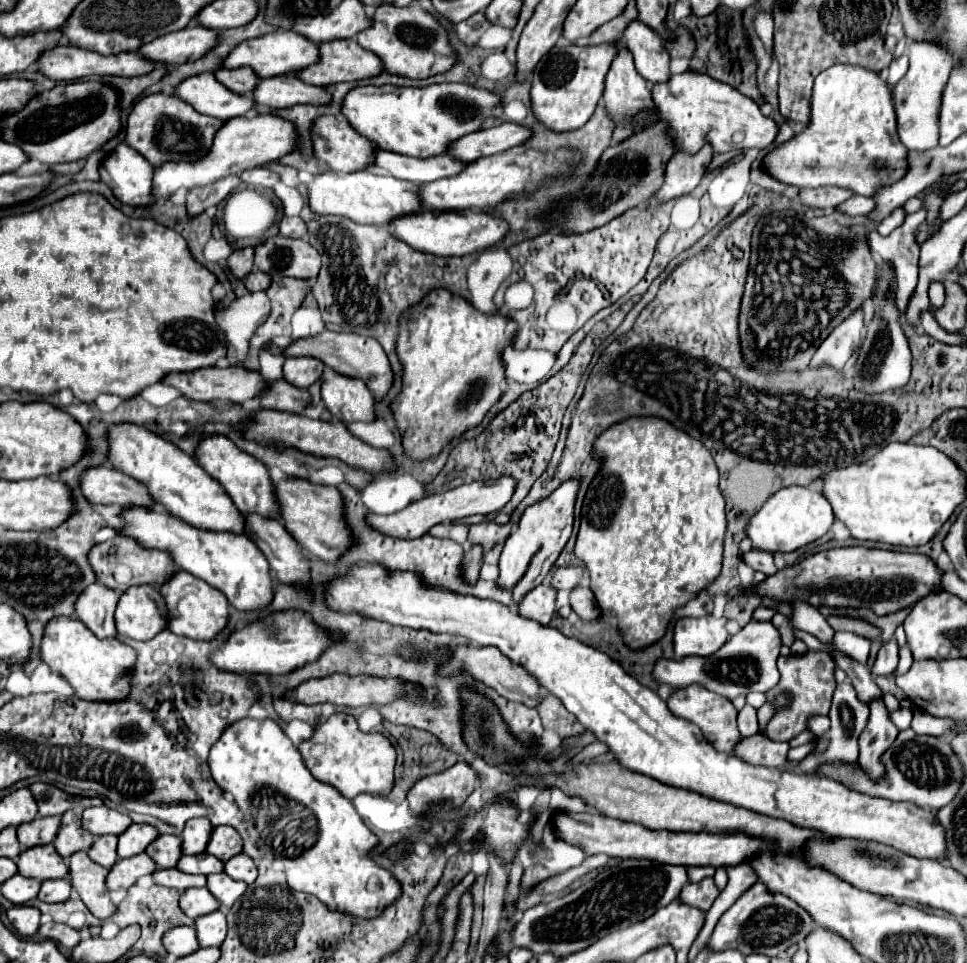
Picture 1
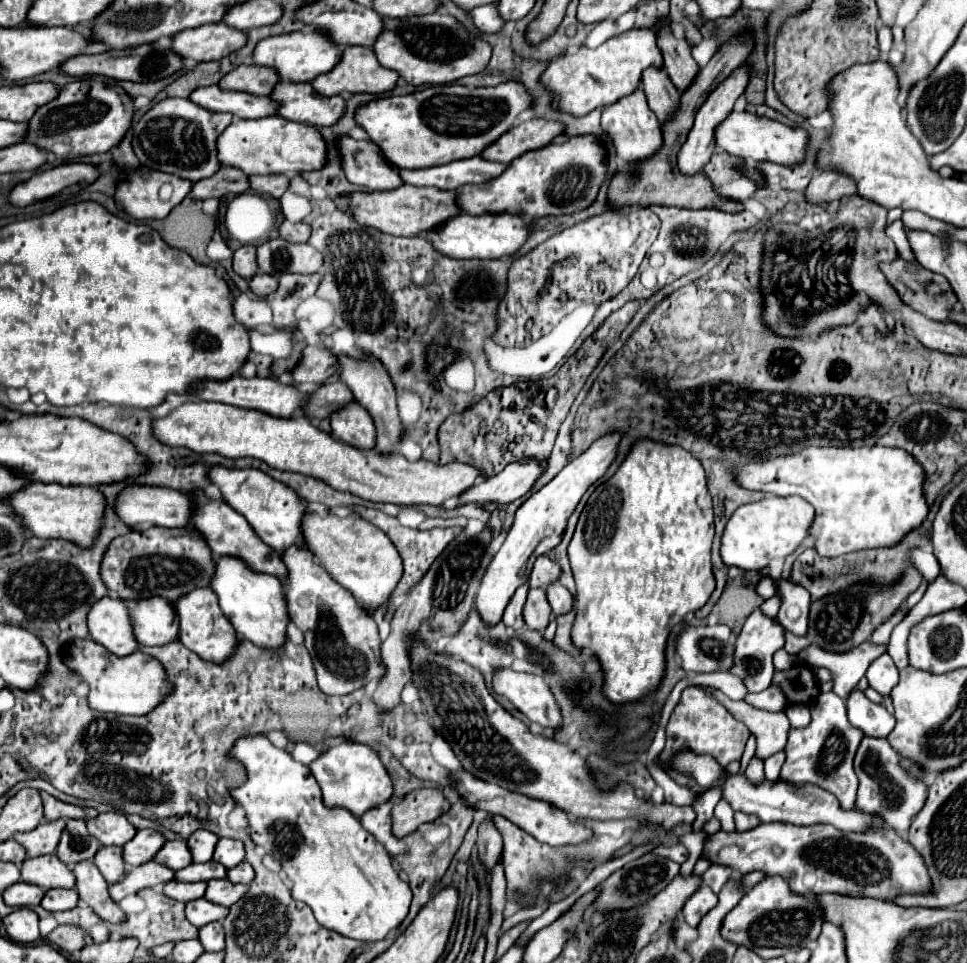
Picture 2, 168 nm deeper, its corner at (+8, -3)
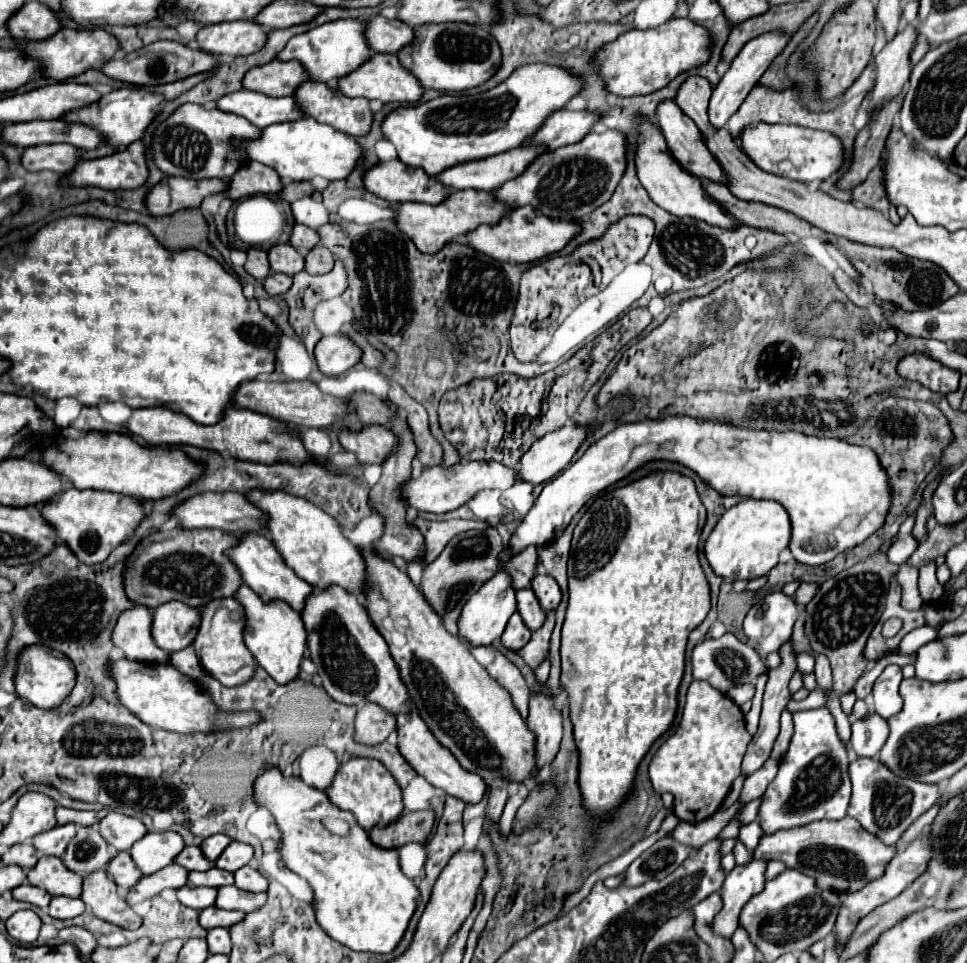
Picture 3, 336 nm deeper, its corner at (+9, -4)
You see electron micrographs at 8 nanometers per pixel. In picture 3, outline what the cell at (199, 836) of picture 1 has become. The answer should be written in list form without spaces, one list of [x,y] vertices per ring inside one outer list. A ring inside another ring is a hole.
[[[214,834],[214,836],[206,838],[206,840],[200,844],[200,848],[202,848],[202,854],[206,854],[206,858],[208,858],[210,862],[214,862],[230,842],[232,842],[232,840],[230,840],[228,836],[224,836],[224,834]]]

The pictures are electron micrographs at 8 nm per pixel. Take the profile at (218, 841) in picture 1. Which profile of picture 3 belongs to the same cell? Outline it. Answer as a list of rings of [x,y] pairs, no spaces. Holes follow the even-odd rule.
[[[230,842],[230,846],[226,846],[226,850],[220,854],[220,858],[216,860],[216,866],[226,870],[226,872],[236,872],[238,868],[246,866],[252,858],[252,846],[244,844],[244,842]]]

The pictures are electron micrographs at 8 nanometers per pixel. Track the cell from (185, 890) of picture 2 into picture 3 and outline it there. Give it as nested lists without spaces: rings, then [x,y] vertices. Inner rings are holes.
[[[182,886],[176,890],[178,902],[196,908],[196,910],[204,910],[208,906],[214,906],[216,900],[216,890],[214,888],[194,888],[194,886]]]

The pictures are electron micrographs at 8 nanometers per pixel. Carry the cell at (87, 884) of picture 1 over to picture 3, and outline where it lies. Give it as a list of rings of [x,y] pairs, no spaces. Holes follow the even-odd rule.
[[[96,870],[94,874],[84,876],[80,898],[94,916],[110,924],[126,930],[136,930],[142,924],[142,918],[130,910],[126,900],[118,894],[116,884],[108,878],[104,870]]]

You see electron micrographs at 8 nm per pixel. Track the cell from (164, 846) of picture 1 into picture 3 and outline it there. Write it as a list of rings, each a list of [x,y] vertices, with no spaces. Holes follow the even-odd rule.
[[[186,846],[182,850],[182,854],[178,854],[178,858],[174,858],[174,864],[184,866],[186,870],[210,870],[214,866],[214,862],[208,862],[202,854],[202,850],[198,846]]]

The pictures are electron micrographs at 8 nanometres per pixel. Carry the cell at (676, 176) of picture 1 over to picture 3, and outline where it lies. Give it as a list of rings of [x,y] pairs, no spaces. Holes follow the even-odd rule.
[[[768,32],[768,34],[762,34],[754,40],[750,40],[744,50],[740,50],[740,54],[732,60],[730,68],[726,70],[726,74],[720,78],[720,82],[716,84],[716,88],[712,90],[712,98],[710,98],[710,106],[708,106],[708,118],[710,118],[710,124],[716,126],[716,128],[722,128],[728,118],[738,110],[738,106],[744,102],[746,94],[756,86],[756,82],[760,80],[760,76],[766,72],[766,68],[772,64],[772,60],[780,54],[780,50],[786,46],[790,36],[786,34],[776,34],[776,32]]]

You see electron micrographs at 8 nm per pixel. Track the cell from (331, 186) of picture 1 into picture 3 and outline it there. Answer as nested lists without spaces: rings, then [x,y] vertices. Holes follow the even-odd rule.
[[[454,190],[440,204],[398,202],[394,206],[394,212],[396,226],[416,244],[418,250],[432,254],[438,252],[446,242],[454,240],[456,236],[464,236],[480,224],[496,224],[506,214],[506,206],[484,190]]]

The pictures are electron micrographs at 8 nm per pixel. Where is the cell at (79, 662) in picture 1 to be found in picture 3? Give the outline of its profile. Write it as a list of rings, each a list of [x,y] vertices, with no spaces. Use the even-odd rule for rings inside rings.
[[[120,658],[120,660],[110,660],[106,668],[116,684],[118,702],[122,702],[122,706],[126,706],[134,716],[138,716],[144,724],[152,728],[192,734],[192,732],[210,732],[226,728],[244,728],[258,722],[256,712],[220,714],[218,710],[214,710],[214,704],[198,688],[194,680],[178,672],[168,662],[134,662]]]

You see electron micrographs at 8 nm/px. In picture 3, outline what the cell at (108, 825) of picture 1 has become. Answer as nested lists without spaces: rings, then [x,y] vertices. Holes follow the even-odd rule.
[[[108,812],[100,824],[98,832],[114,850],[130,850],[136,840],[146,834],[146,826],[138,818],[130,818],[118,812]]]

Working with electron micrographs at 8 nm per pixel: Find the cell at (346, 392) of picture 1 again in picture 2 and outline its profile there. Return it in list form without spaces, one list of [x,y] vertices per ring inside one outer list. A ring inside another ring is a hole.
[[[357,401],[341,413],[335,413],[331,419],[333,435],[357,449],[373,449],[375,447],[375,425],[367,409],[363,409]]]

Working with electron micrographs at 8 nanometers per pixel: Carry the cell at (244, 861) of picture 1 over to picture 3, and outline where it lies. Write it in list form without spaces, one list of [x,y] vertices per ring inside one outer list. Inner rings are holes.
[[[242,866],[240,870],[236,870],[234,878],[236,878],[236,886],[242,890],[248,890],[248,892],[266,892],[266,888],[268,888],[266,878],[250,866]]]

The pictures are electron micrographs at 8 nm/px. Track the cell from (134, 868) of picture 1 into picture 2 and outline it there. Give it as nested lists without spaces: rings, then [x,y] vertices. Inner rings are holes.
[[[149,861],[147,865],[141,865],[139,869],[129,869],[127,877],[123,877],[123,881],[119,881],[119,885],[109,887],[109,893],[111,893],[113,901],[121,901],[123,897],[127,897],[131,893],[169,883],[171,879],[175,879],[175,871],[167,869],[165,865],[159,865],[157,861]]]

